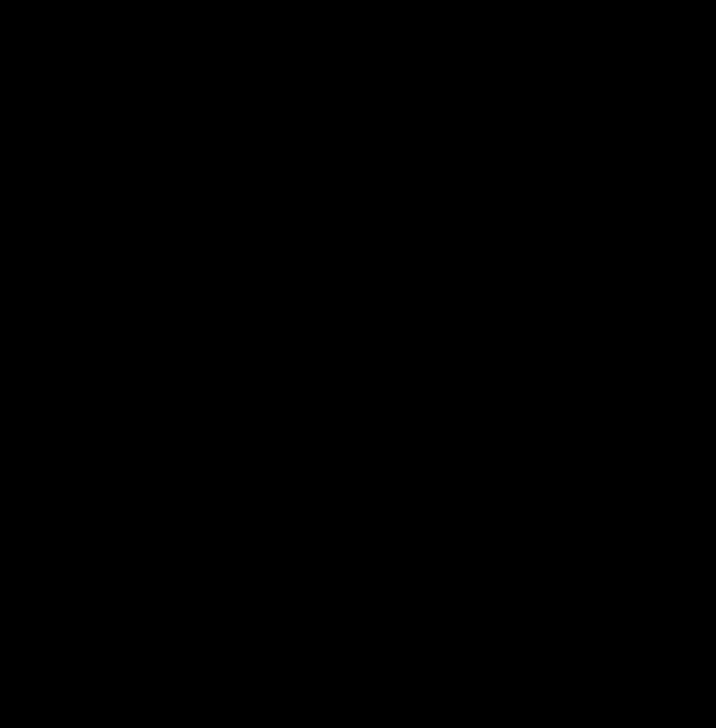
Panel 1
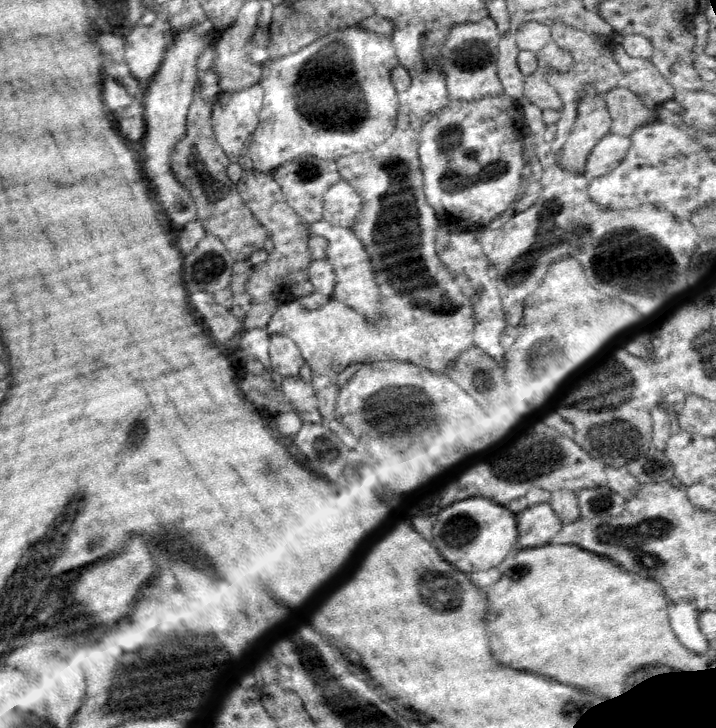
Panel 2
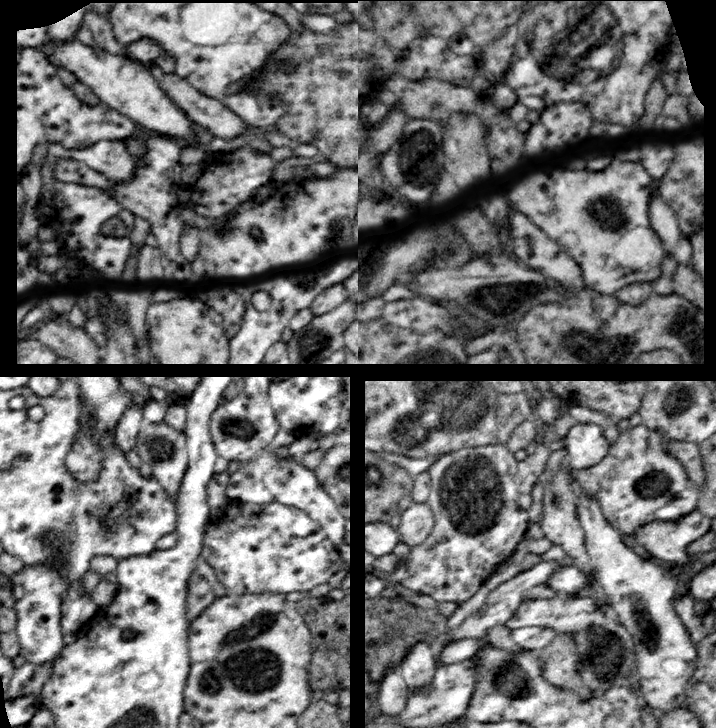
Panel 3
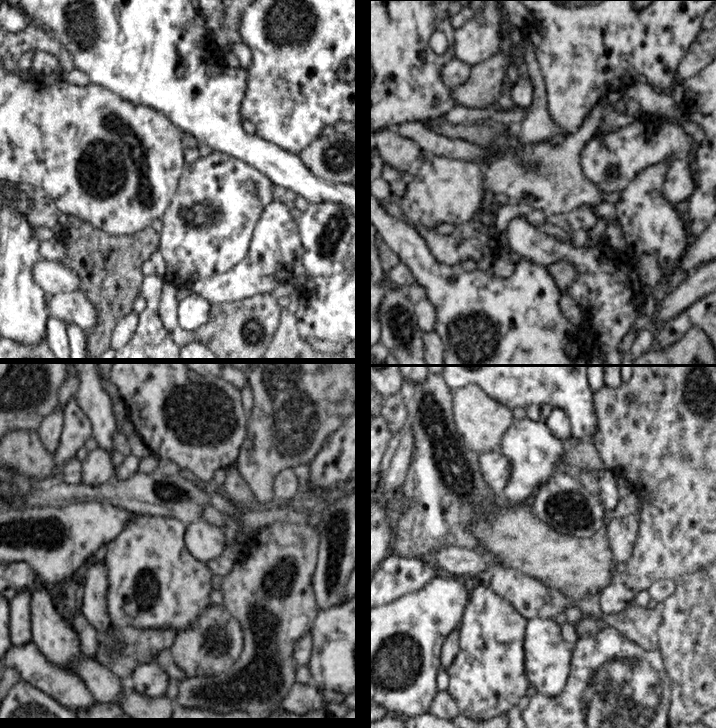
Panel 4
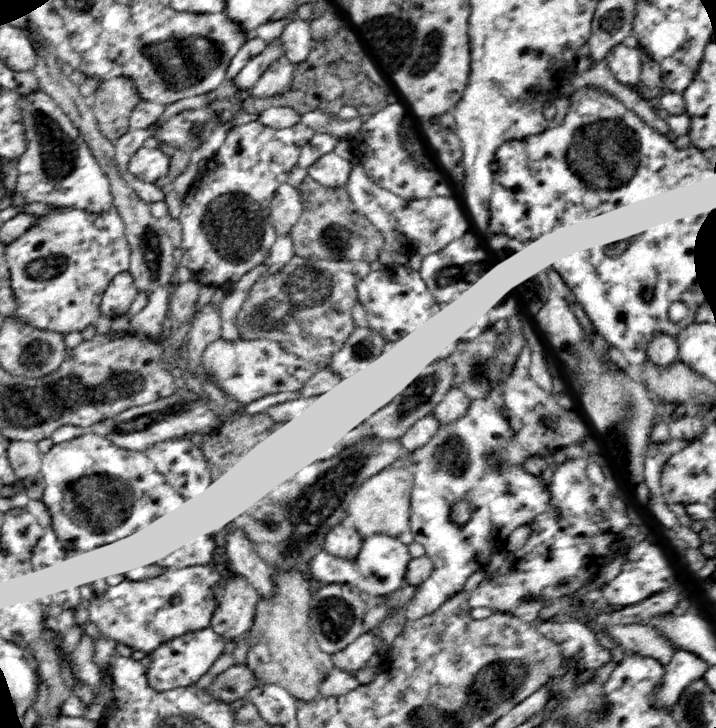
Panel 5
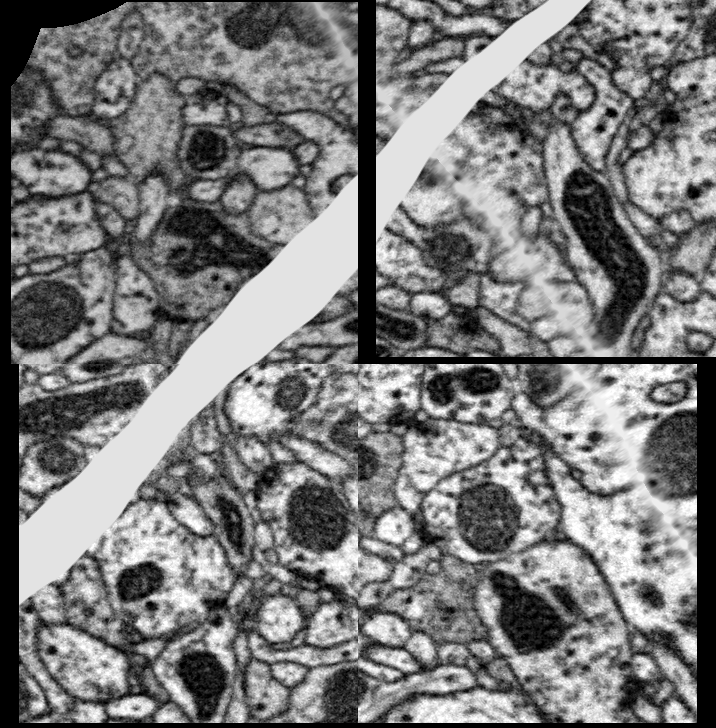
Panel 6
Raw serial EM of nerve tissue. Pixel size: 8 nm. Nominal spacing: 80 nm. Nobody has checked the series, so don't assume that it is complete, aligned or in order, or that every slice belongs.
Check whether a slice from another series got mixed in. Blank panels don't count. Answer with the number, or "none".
2

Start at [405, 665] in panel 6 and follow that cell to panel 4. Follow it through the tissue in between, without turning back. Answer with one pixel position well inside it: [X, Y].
[94, 402]

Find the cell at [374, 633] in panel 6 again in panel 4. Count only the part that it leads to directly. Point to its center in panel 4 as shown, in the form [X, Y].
[71, 308]

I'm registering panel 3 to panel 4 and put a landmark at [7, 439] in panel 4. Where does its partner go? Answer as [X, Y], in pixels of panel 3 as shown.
[565, 672]

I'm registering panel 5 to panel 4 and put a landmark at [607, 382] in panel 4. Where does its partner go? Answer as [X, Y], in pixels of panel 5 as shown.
[470, 598]

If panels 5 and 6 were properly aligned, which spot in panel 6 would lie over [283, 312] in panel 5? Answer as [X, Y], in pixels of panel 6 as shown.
[323, 420]

